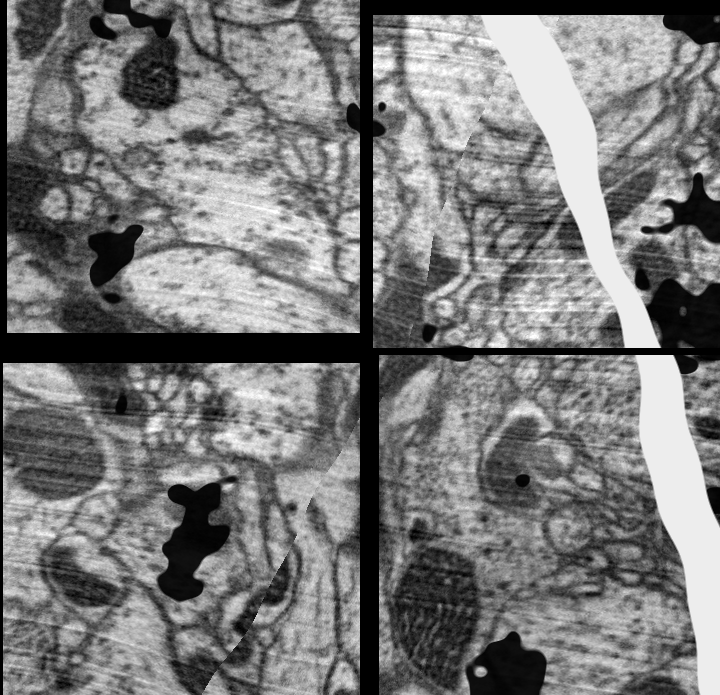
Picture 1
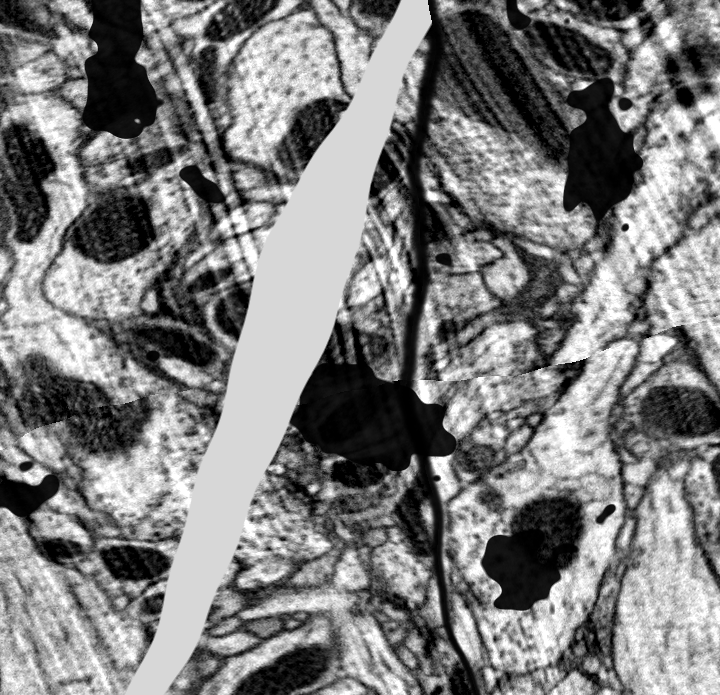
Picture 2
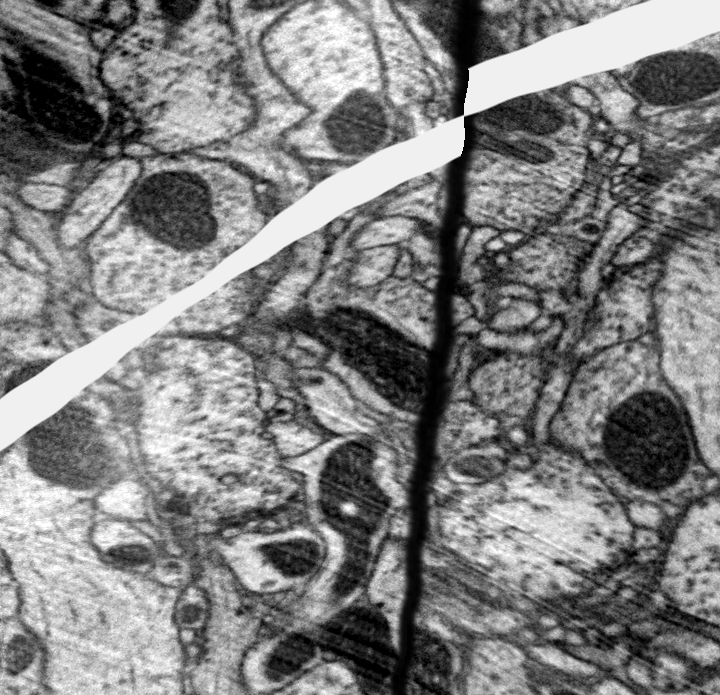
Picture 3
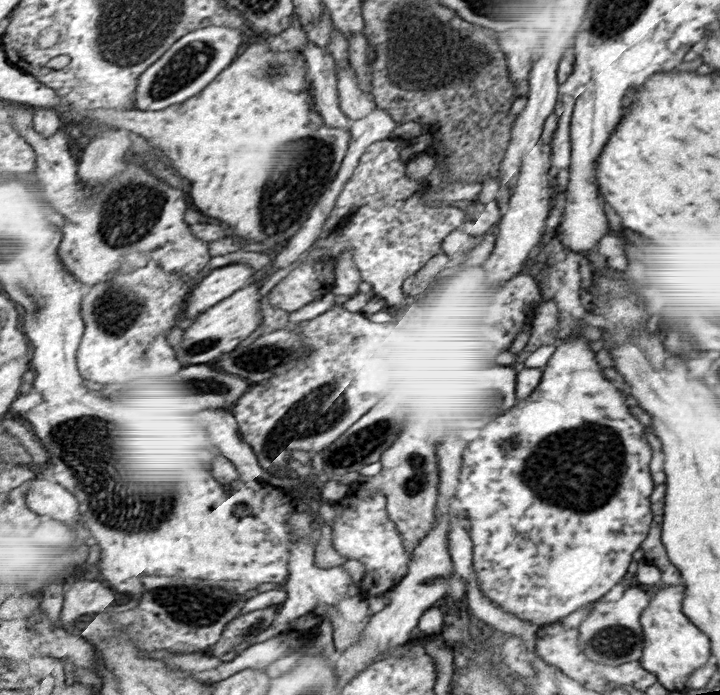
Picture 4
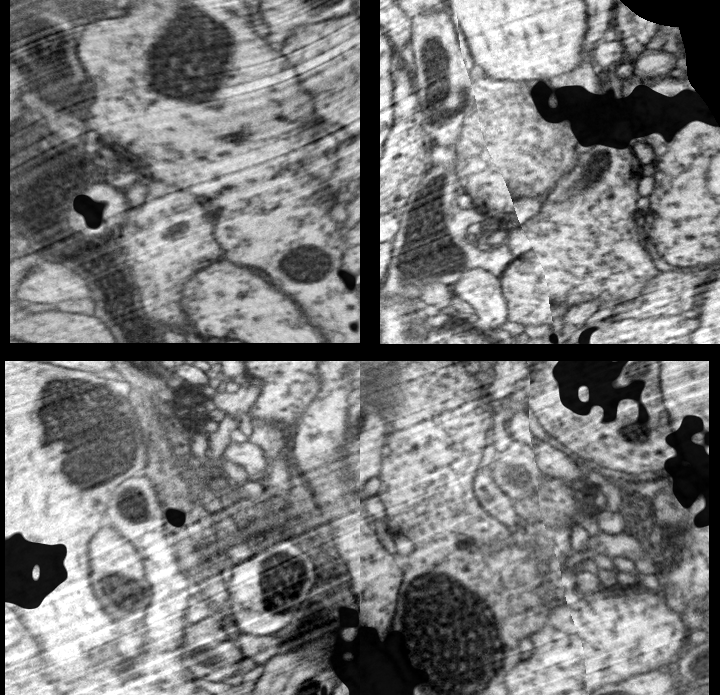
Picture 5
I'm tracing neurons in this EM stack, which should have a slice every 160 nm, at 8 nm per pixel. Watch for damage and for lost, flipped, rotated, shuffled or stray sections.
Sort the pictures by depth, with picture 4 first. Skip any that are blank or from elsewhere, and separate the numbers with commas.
4, 2, 3, 5, 1

